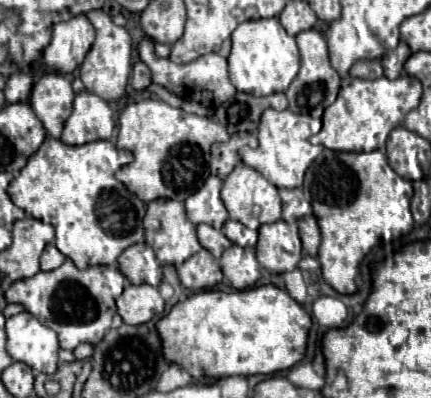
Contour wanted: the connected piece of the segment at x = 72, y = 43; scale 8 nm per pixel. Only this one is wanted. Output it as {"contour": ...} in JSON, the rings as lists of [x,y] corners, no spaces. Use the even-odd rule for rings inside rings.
{"contour":[[[75,16],[69,22],[53,24],[51,34],[53,38],[43,54],[43,62],[63,74],[69,74],[81,66],[95,38],[95,30],[87,16]]]}

